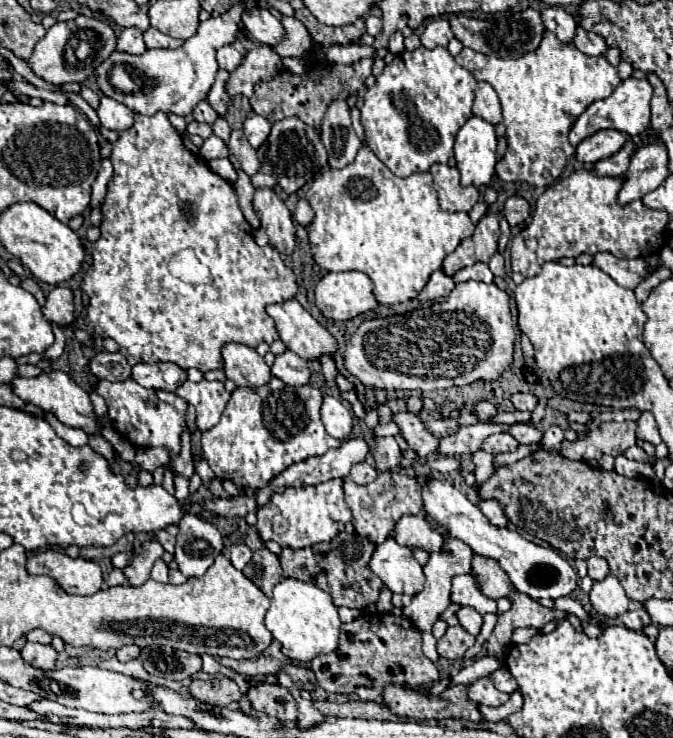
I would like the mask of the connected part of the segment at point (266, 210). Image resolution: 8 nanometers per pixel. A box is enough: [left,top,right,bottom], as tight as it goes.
[255,188,295,254]

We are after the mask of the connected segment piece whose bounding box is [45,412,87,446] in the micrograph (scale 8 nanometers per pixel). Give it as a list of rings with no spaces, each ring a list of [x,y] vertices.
[[[45,414],[45,420],[53,426],[53,430],[57,432],[59,438],[63,438],[65,442],[69,442],[71,446],[83,446],[87,444],[87,434],[81,430],[81,428],[71,428],[71,426],[65,426],[63,422],[59,422],[53,414]]]

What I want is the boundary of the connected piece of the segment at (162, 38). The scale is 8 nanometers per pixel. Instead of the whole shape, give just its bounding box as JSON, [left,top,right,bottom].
[143,28,181,48]

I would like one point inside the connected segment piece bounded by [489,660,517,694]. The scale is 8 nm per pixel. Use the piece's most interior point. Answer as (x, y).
(503, 681)

